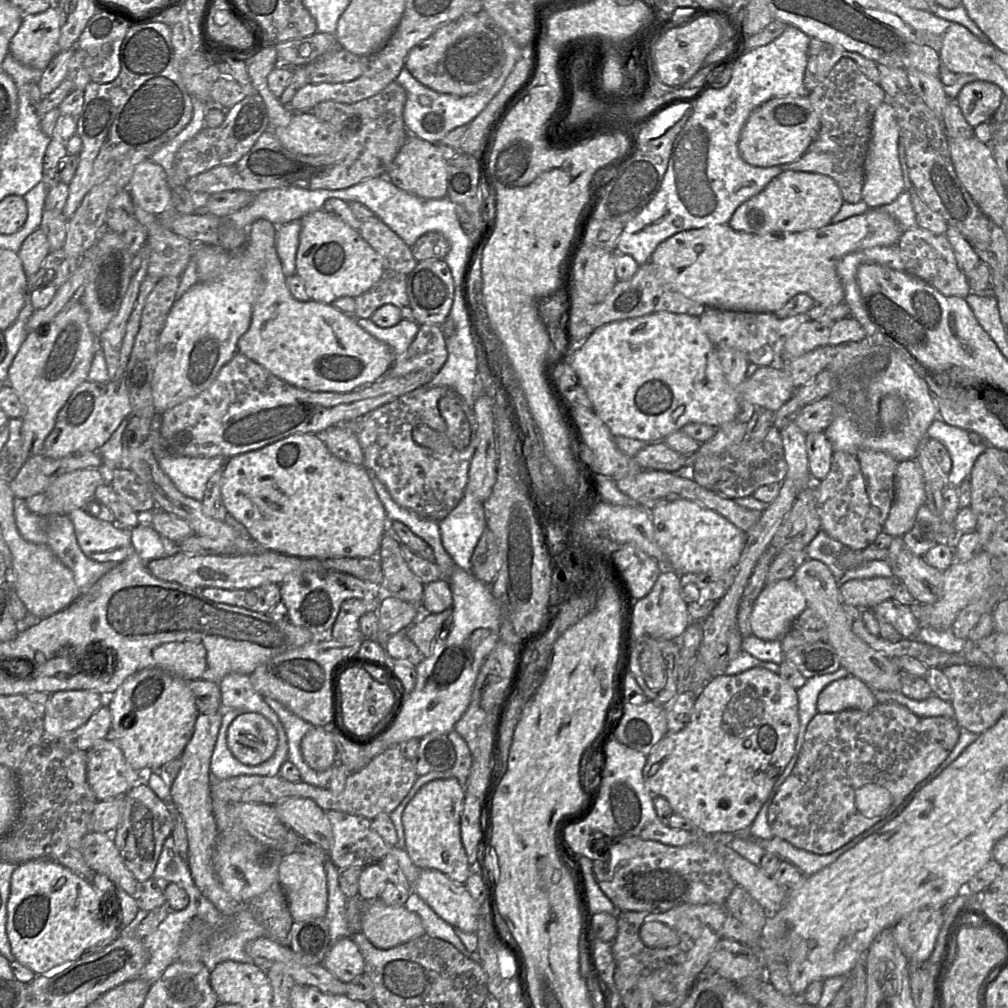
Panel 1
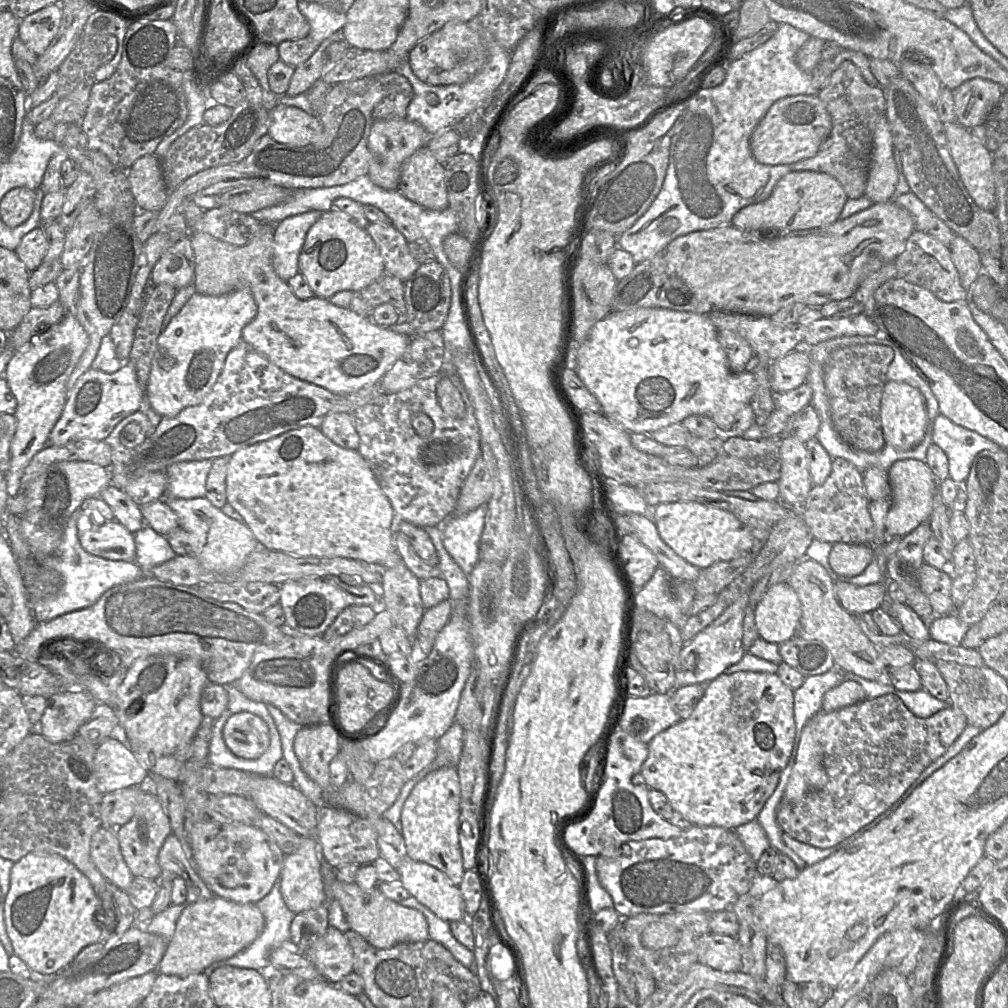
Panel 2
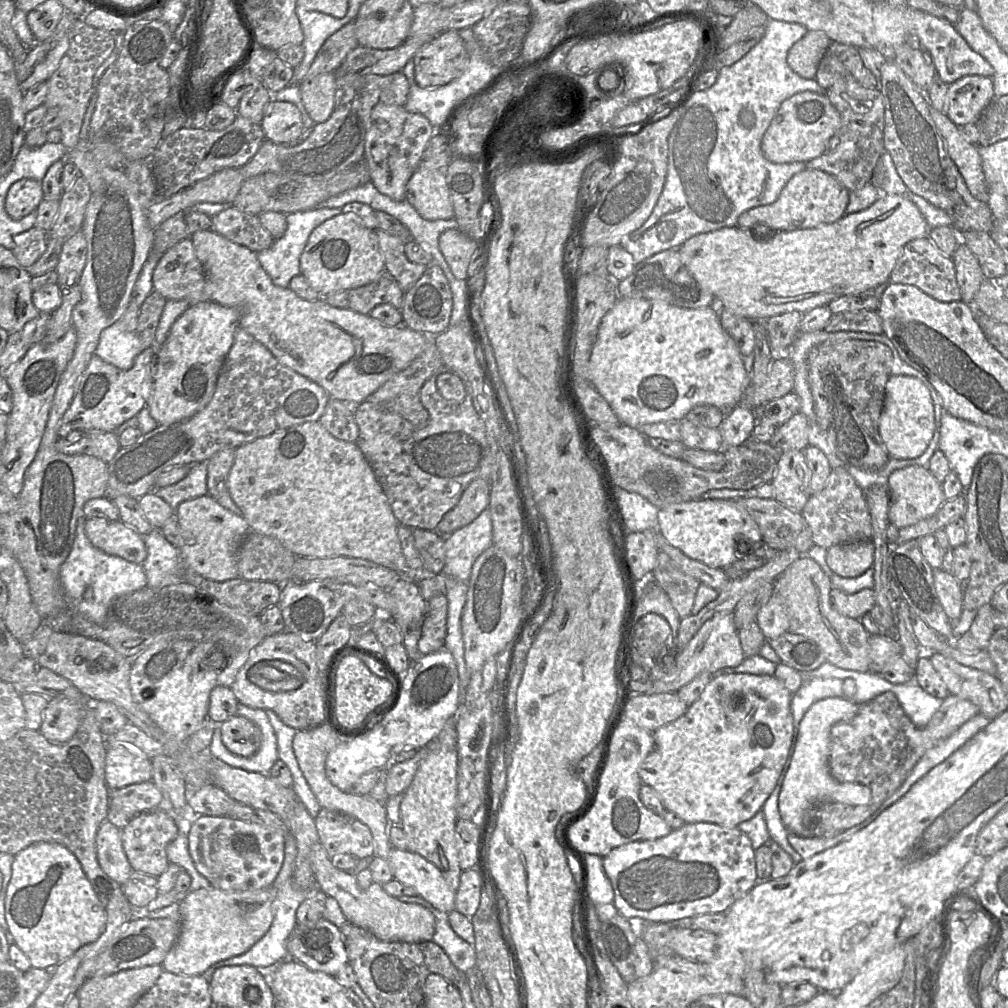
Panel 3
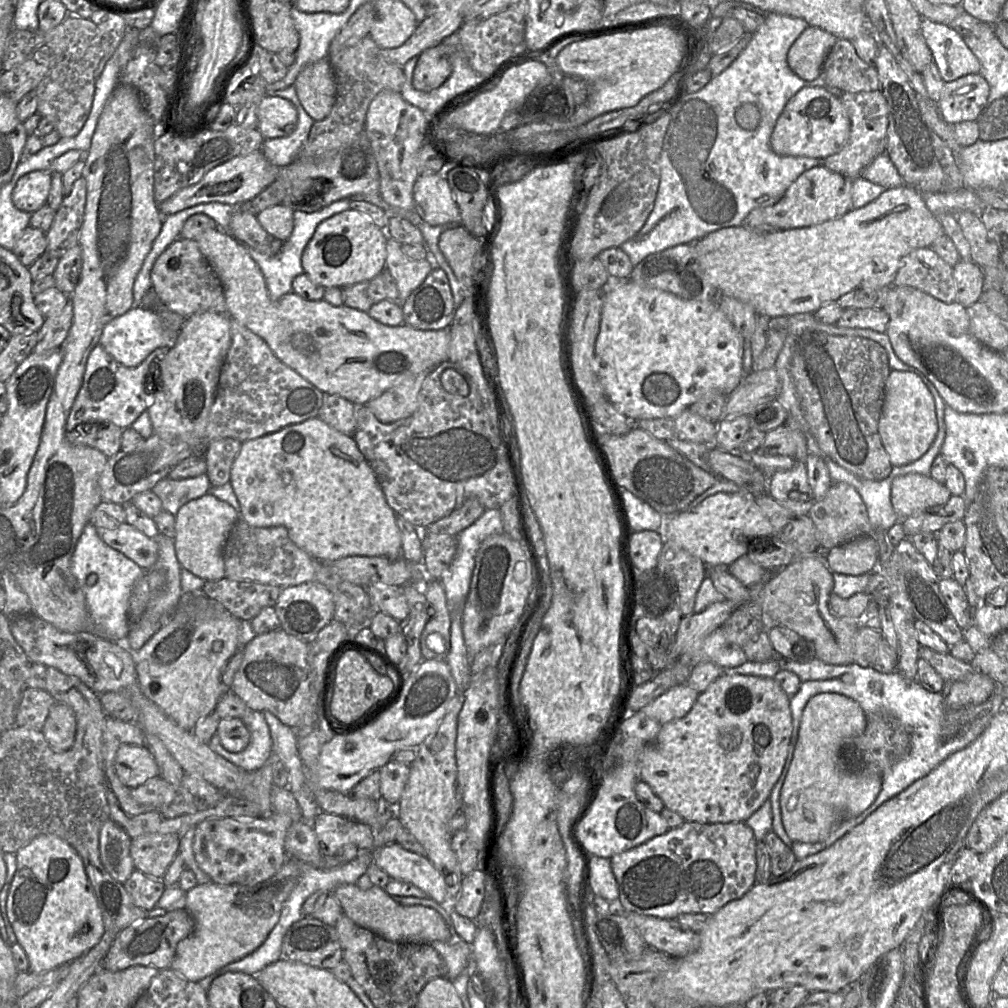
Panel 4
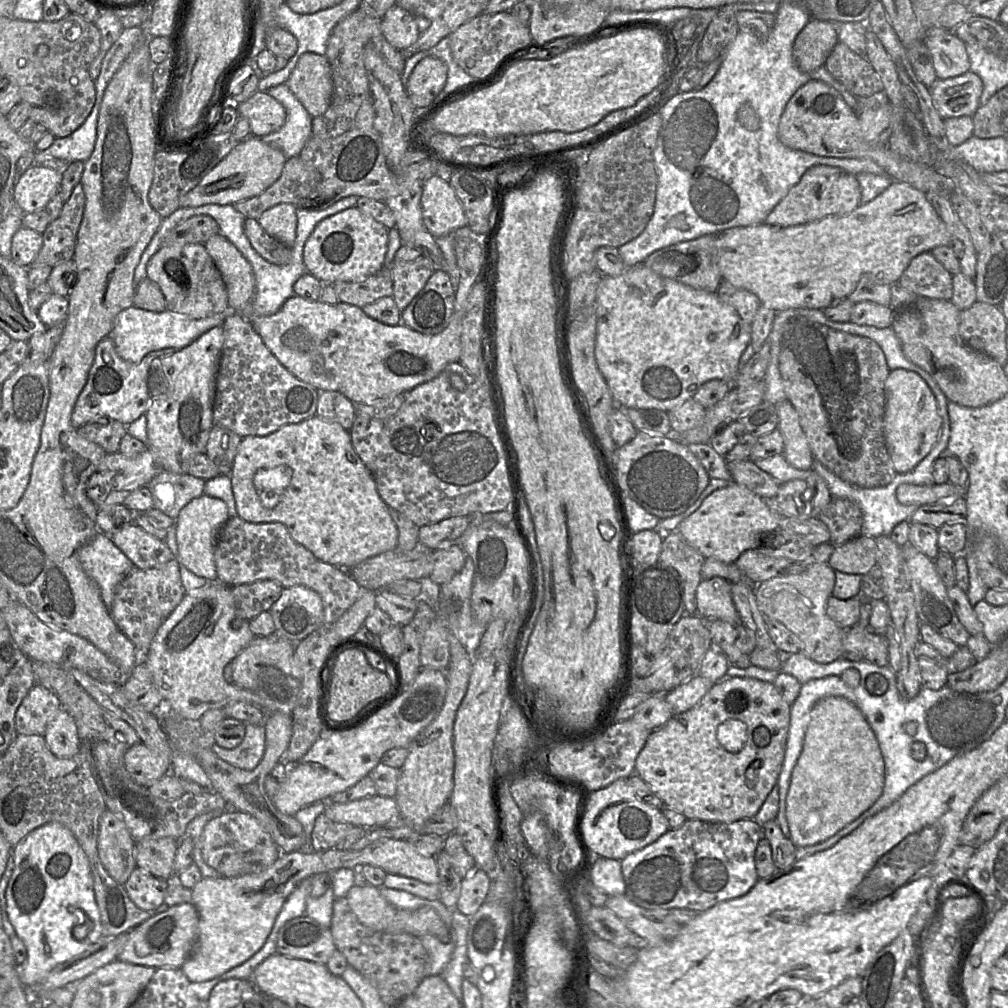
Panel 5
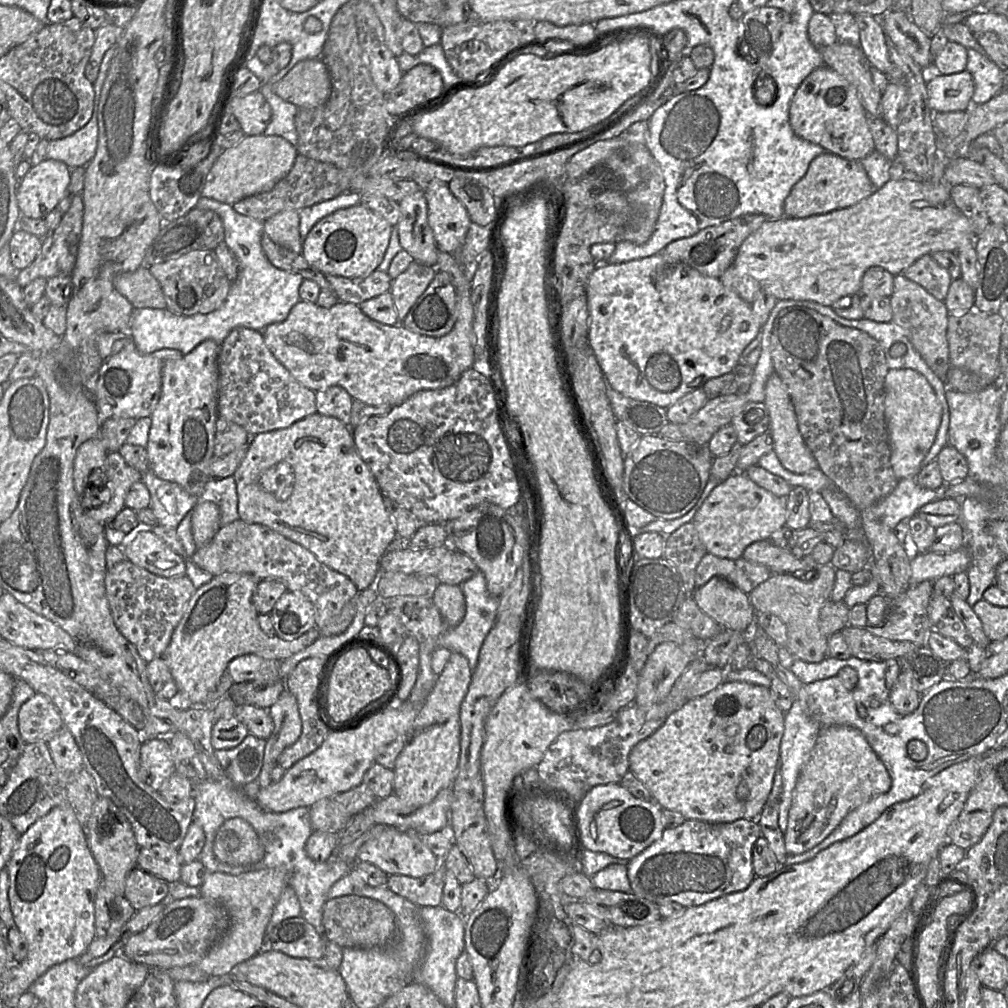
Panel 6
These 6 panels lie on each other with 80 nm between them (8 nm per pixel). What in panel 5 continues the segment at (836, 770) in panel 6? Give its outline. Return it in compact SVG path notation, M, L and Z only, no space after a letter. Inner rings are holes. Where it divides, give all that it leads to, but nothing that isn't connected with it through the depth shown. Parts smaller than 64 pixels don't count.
M843 697L818 700L811 712L802 751L792 770L786 820L793 845L811 846L858 818L881 796L885 765L876 736L862 712Z

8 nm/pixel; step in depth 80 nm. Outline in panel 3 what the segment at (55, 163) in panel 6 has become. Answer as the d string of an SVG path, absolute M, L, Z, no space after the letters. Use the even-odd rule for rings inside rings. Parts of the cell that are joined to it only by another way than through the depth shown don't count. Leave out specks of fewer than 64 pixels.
M22 178L13 183L5 198L5 211L14 220L20 220L37 210L43 200L41 181Z

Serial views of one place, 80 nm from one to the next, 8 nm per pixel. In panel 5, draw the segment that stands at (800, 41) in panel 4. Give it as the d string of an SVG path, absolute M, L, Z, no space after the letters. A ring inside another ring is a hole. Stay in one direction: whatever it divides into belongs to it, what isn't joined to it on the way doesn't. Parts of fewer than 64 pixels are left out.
M811 18L798 34L793 45L793 59L797 67L811 73L821 66L838 43L838 24Z

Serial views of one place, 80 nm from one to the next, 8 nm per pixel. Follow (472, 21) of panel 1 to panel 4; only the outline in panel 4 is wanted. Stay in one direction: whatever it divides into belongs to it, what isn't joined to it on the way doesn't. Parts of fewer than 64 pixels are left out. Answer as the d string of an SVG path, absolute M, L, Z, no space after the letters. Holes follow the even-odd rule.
M443 43L423 51L416 64L412 85L416 90L430 92L439 88L453 71L453 48Z

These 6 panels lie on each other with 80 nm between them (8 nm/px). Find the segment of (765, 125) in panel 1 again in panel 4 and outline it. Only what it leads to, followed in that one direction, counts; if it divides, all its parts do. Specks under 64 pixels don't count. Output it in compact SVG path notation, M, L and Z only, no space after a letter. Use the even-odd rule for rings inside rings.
M804 87L786 103L769 145L779 156L824 159L839 152L850 134L850 120L838 97L820 87Z

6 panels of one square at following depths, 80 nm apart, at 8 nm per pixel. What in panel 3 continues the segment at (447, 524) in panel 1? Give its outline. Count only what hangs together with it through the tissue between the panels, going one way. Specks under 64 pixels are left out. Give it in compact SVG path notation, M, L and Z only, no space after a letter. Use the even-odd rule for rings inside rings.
M487 507L470 524L444 537L446 560L440 574L468 582L474 562L492 545L490 509Z

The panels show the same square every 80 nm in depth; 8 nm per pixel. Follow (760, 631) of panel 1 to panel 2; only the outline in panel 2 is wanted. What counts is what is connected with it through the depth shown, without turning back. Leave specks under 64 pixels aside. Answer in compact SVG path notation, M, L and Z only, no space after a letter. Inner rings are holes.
M783 582L769 589L755 606L754 615L759 637L780 644L796 636L801 603L793 588Z

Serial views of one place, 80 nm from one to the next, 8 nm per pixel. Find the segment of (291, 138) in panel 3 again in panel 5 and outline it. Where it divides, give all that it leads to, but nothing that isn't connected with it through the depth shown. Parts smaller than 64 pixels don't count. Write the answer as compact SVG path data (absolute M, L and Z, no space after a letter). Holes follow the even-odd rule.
M257 90L236 108L238 114L248 120L251 135L257 138L280 130L286 123L285 107L266 92Z

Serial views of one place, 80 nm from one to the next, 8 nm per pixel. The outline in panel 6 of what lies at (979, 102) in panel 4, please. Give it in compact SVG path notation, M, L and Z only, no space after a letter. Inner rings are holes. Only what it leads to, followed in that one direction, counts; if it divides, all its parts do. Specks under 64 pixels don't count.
M933 70L926 89L934 112L966 111L972 104L974 81L966 70L950 75L936 74Z

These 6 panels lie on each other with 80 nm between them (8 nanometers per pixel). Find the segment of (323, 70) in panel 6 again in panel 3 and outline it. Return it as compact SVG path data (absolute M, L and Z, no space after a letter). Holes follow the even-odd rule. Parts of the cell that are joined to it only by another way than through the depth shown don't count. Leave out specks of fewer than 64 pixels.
M327 72L305 78L299 86L302 101L312 120L316 124L327 121L335 108L335 73Z

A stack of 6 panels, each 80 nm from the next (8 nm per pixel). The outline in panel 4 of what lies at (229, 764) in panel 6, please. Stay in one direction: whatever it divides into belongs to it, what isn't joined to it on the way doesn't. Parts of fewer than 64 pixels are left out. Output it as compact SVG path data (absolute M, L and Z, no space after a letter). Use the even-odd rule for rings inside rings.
M248 709L243 717L250 733L250 742L241 752L232 753L223 748L217 733L208 743L209 748L223 759L240 767L245 771L255 771L261 768L273 755L273 744L264 713Z

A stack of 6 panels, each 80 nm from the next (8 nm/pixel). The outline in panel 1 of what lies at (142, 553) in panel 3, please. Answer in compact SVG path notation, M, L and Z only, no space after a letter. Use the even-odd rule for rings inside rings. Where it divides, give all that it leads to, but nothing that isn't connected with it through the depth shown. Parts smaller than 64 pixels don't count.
M75 509L67 516L73 522L78 545L87 558L119 563L134 551L130 529L98 520L82 509Z

